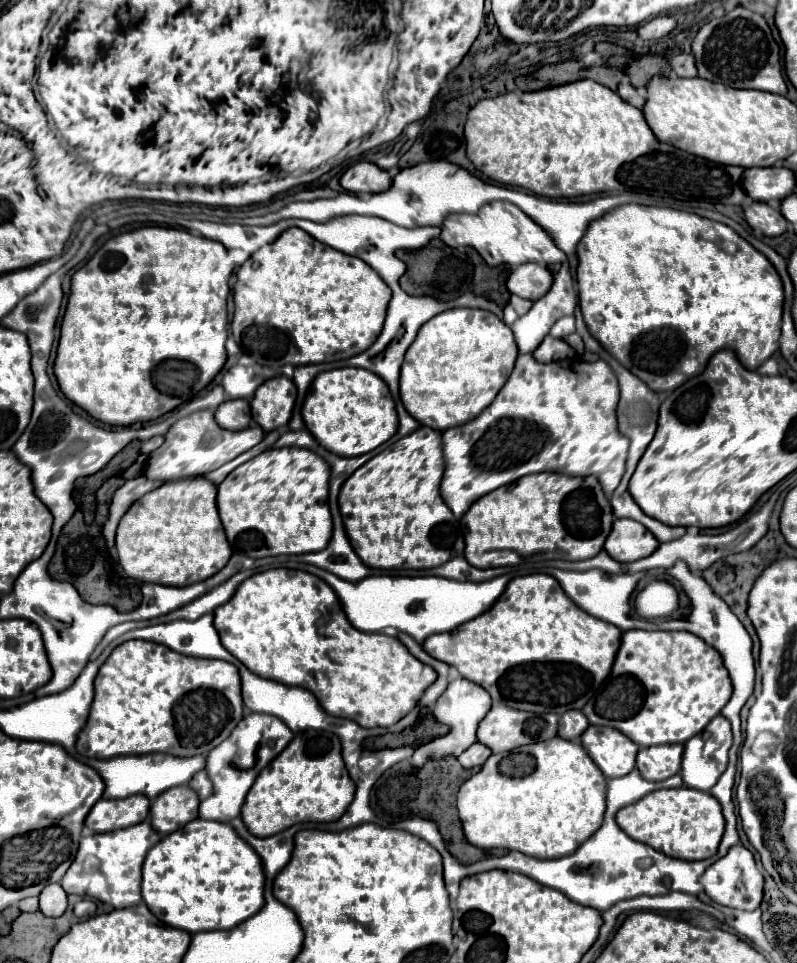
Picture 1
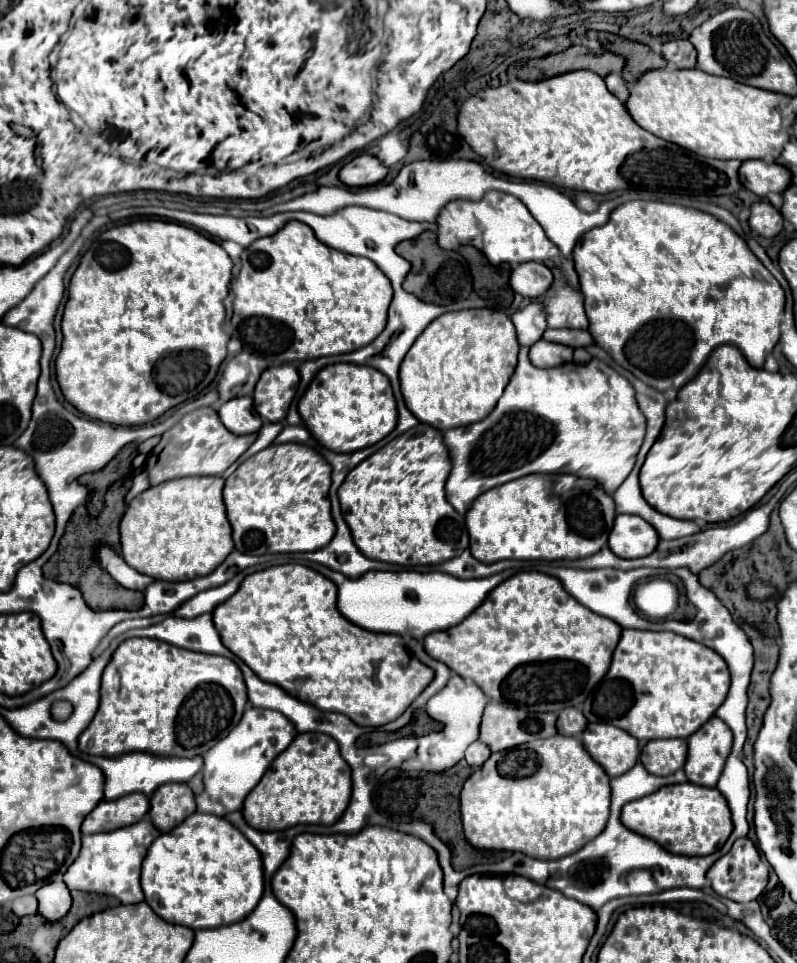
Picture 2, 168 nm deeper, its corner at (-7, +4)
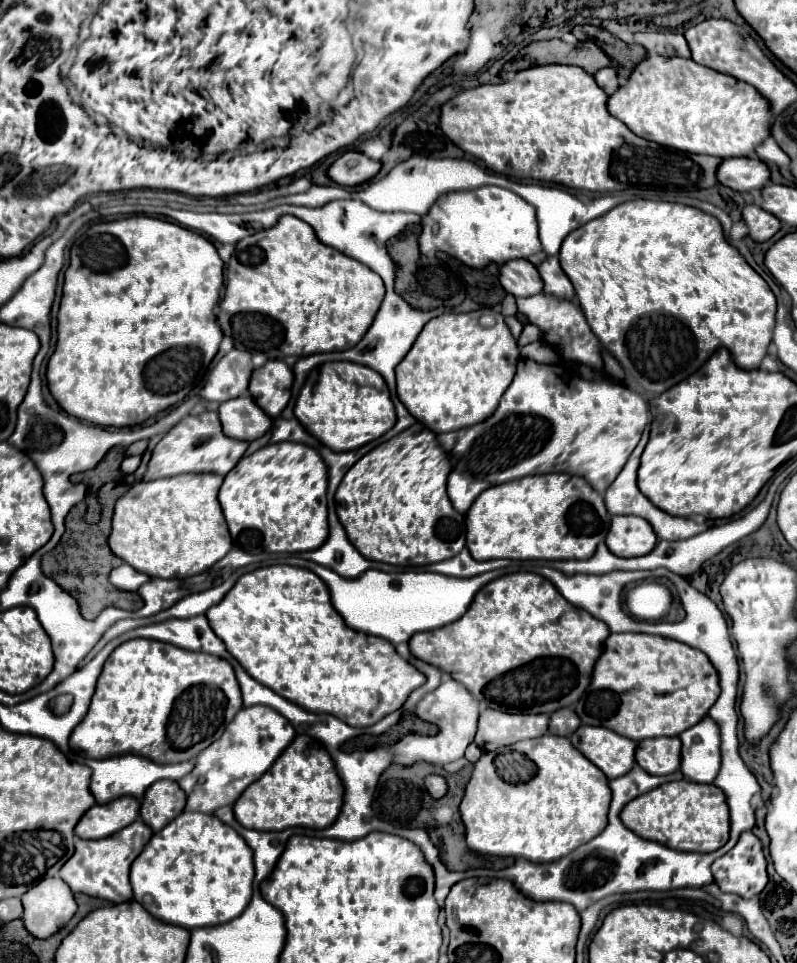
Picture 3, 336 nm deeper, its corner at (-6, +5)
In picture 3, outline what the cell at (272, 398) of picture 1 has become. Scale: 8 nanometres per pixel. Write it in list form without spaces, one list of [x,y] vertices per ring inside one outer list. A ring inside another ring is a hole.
[[[275,359],[253,371],[249,393],[271,419],[277,419],[291,397],[291,385],[293,371],[281,359]]]

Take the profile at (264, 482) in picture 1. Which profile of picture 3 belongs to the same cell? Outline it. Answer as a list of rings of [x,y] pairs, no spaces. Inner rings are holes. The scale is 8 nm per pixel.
[[[273,443],[265,445],[253,455],[243,457],[227,475],[219,489],[219,503],[223,509],[223,515],[233,545],[241,547],[241,551],[249,553],[295,553],[295,551],[313,551],[325,543],[329,537],[329,523],[327,523],[327,465],[323,463],[321,455],[303,443]]]

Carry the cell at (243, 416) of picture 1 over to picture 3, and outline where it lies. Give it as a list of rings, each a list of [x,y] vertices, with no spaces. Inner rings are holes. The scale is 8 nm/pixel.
[[[237,397],[221,403],[219,419],[225,435],[241,441],[253,441],[271,429],[271,419],[253,403],[251,397]]]

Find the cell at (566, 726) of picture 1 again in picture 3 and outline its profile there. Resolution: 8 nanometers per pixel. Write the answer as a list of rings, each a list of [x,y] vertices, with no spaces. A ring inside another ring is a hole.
[[[569,707],[561,709],[561,711],[555,711],[551,713],[551,719],[549,719],[549,733],[553,735],[563,735],[563,737],[571,737],[577,727],[581,725],[581,719],[577,717],[577,713]]]

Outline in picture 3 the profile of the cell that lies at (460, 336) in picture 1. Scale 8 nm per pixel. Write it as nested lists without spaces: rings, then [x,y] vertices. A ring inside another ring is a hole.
[[[493,309],[433,317],[397,365],[397,395],[407,411],[433,433],[485,421],[499,405],[519,361],[519,345],[505,317]]]

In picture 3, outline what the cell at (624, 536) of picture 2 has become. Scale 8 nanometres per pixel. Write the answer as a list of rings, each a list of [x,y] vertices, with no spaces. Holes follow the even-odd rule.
[[[623,515],[611,519],[605,543],[609,551],[619,557],[639,557],[653,551],[653,547],[657,545],[657,535],[645,519]]]

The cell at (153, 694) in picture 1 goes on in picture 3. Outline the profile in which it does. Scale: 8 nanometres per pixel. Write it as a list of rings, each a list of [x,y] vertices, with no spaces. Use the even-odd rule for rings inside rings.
[[[131,639],[119,645],[103,665],[99,683],[85,719],[71,733],[71,749],[85,757],[105,759],[113,755],[137,753],[155,763],[193,761],[209,743],[219,739],[233,715],[243,707],[241,689],[233,667],[207,653],[193,653],[169,643],[151,639]]]

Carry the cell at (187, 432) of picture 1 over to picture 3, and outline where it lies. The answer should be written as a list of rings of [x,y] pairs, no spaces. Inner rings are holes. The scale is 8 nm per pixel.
[[[217,413],[189,415],[181,419],[171,431],[167,431],[167,435],[155,445],[143,481],[155,481],[161,477],[173,477],[181,473],[227,475],[233,469],[233,465],[243,457],[247,445],[247,441],[231,439],[221,431],[221,421],[217,419]]]

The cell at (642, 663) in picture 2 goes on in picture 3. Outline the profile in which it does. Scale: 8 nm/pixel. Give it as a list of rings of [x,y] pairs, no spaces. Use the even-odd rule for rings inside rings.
[[[613,633],[595,663],[581,721],[585,725],[603,725],[633,741],[677,737],[701,721],[717,697],[719,673],[703,651],[667,637]]]

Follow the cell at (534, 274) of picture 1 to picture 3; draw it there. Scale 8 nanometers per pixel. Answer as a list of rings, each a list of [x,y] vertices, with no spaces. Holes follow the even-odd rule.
[[[513,259],[501,267],[499,277],[503,289],[515,297],[533,297],[543,291],[543,279],[527,259]]]

